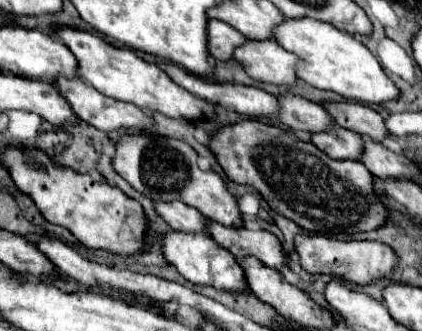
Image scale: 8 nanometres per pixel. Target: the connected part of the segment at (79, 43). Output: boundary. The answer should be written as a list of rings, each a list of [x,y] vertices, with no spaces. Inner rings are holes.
[[[57,26],[55,36],[75,54],[79,78],[89,82],[93,88],[101,90],[101,94],[111,96],[121,102],[131,102],[131,104],[139,106],[141,110],[161,112],[167,118],[197,120],[203,116],[215,116],[213,106],[209,102],[205,102],[205,100],[189,94],[185,88],[177,86],[161,68],[141,60],[133,50],[117,48],[113,44],[107,44],[101,36],[95,36],[91,32],[71,28],[71,26]]]

